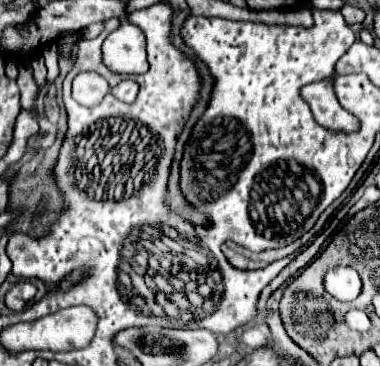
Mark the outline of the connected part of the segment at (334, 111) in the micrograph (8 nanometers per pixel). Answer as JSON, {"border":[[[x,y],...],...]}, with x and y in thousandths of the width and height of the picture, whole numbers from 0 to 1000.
{"border":[[[842,219],[842,224],[795,235],[789,262],[805,273],[805,284],[821,301],[826,328],[842,344],[858,344],[863,355],[911,361],[911,366],[947,355],[942,322],[932,322],[921,306],[911,306],[889,279],[868,219]]]}

